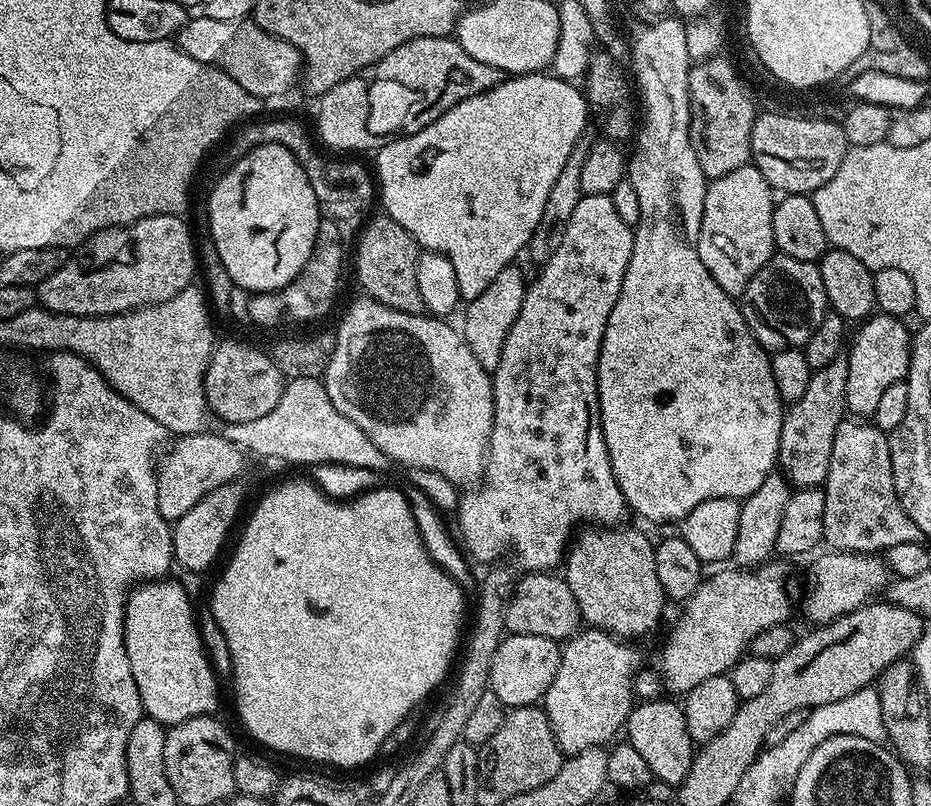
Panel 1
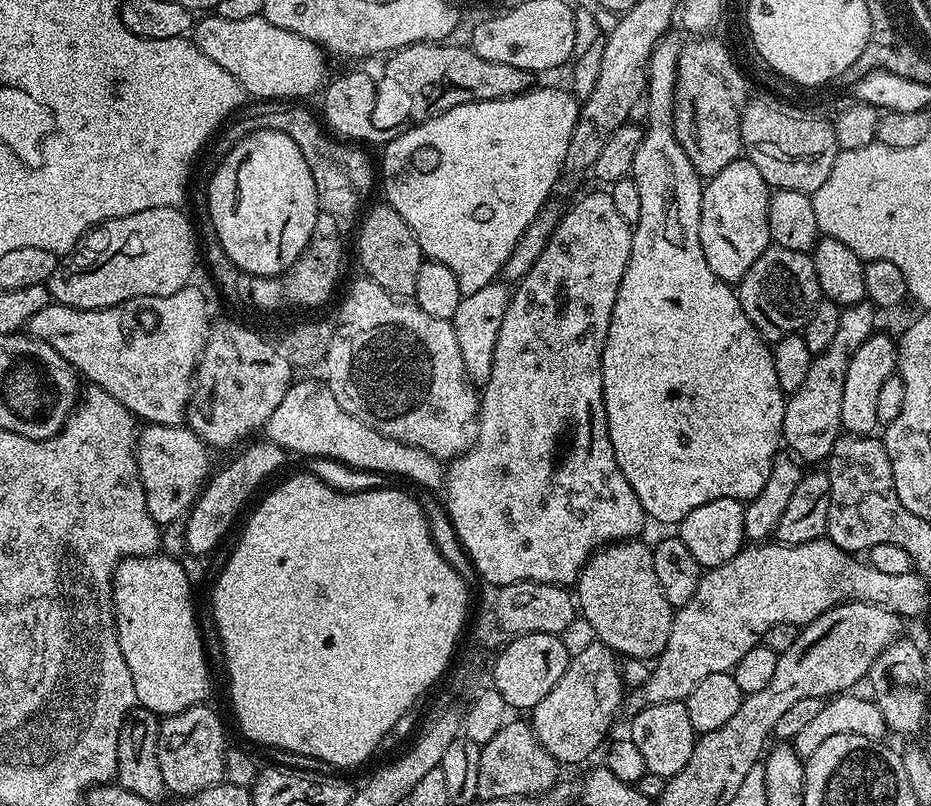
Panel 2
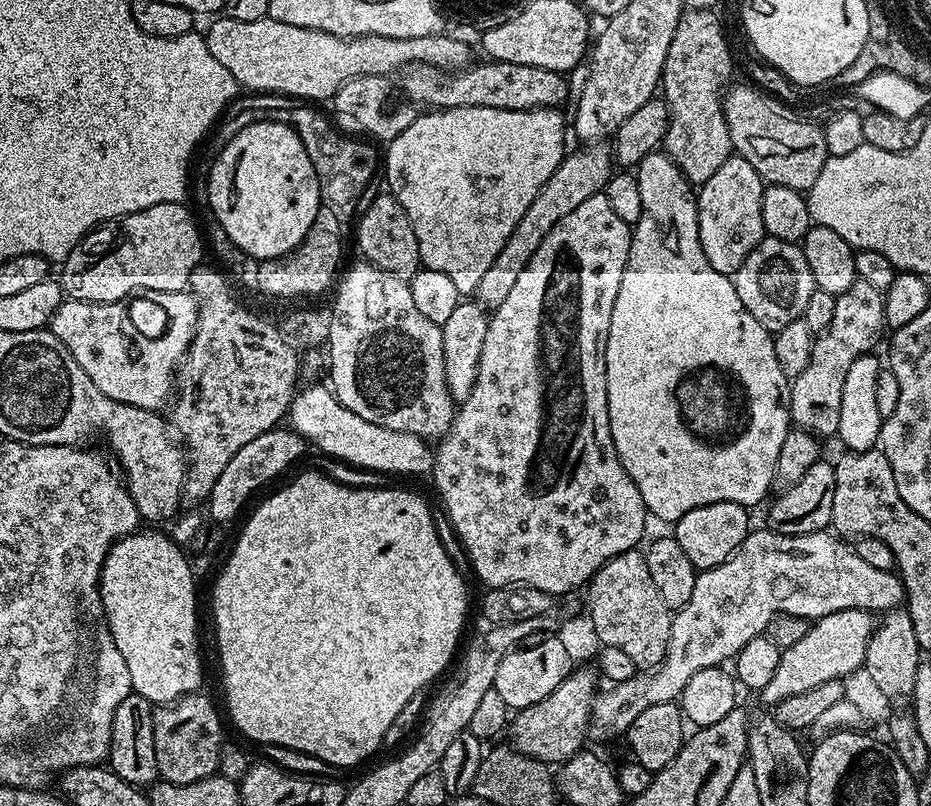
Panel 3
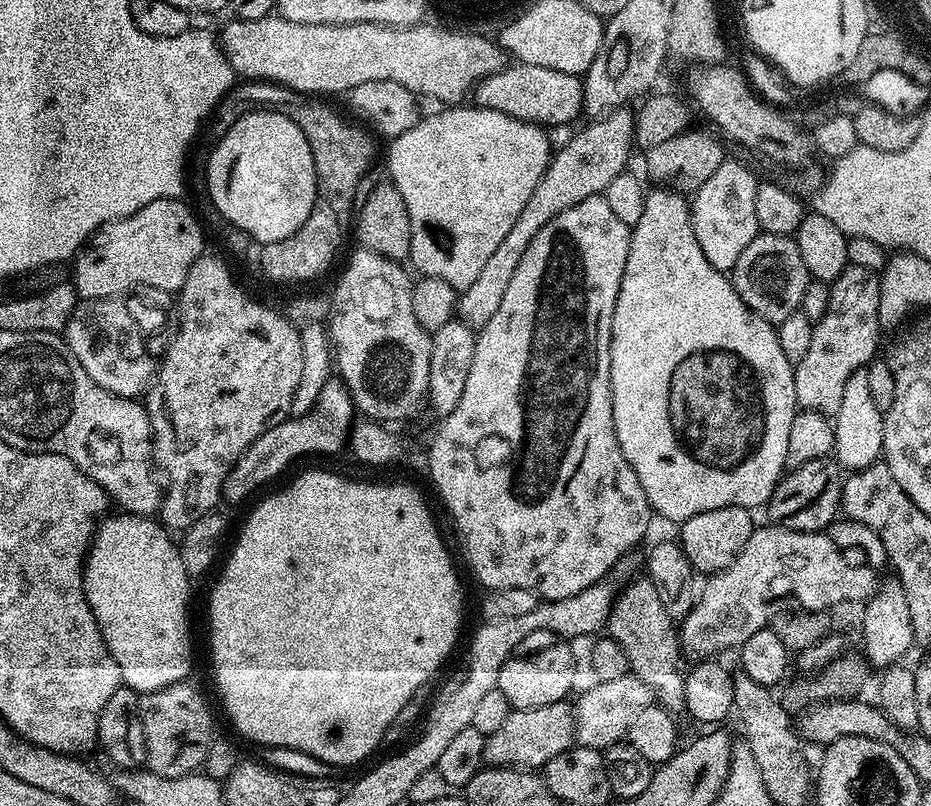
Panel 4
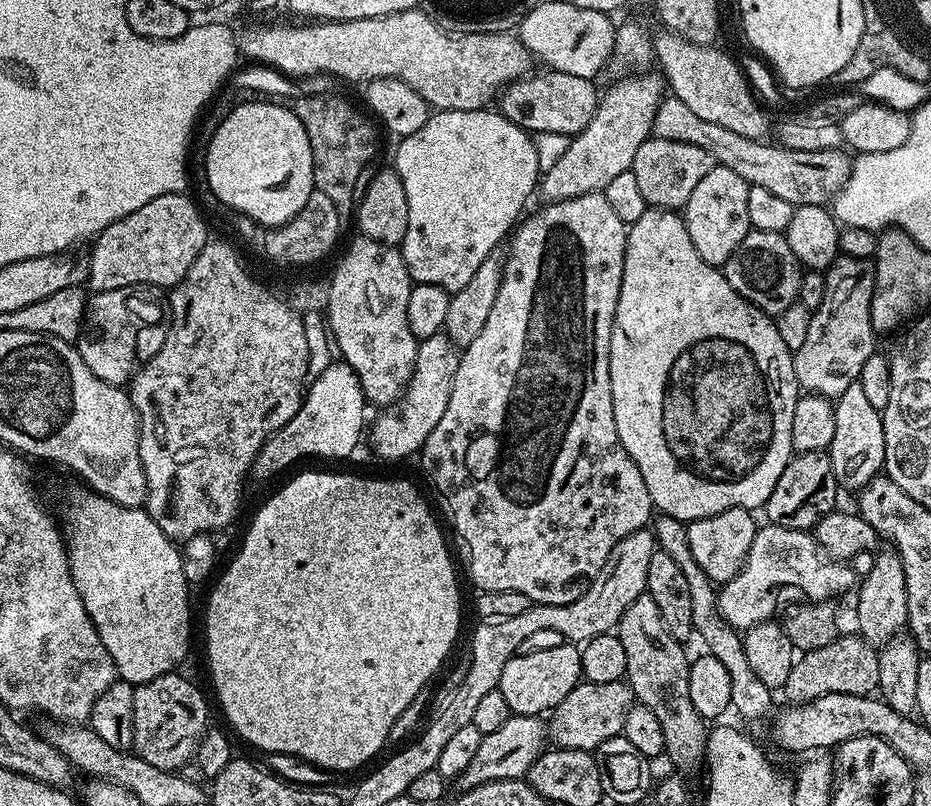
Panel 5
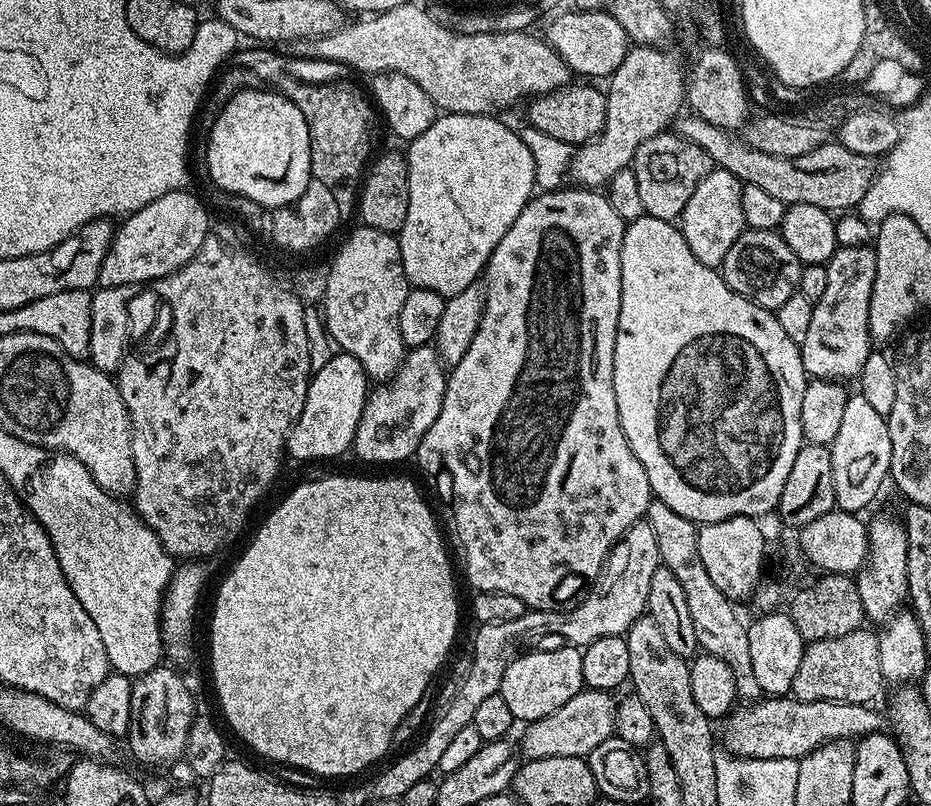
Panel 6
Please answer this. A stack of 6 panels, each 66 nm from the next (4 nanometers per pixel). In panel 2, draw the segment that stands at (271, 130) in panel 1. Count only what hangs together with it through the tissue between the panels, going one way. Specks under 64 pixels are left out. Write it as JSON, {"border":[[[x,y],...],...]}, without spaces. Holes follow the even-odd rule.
{"border":[[[252,102],[252,105],[250,104],[243,109],[243,112],[245,111],[244,116],[237,115],[215,137],[215,140],[217,139],[217,157],[224,157],[242,137],[248,135],[249,132],[258,131],[259,128],[269,128],[290,134],[290,138],[294,138],[294,142],[298,142],[298,150],[302,150],[302,154],[306,158],[306,166],[310,166],[310,170],[314,174],[314,186],[318,194],[318,202],[324,200],[320,205],[320,211],[330,214],[330,217],[334,218],[340,232],[343,234],[351,233],[357,227],[358,221],[369,203],[368,195],[372,192],[372,179],[375,176],[377,179],[378,176],[377,169],[376,172],[372,169],[371,158],[360,149],[363,147],[352,142],[345,142],[340,138],[333,138],[326,131],[325,125],[318,119],[317,113],[315,116],[310,109],[299,108],[296,105],[299,103],[292,102],[287,106],[280,102],[273,104]]]}

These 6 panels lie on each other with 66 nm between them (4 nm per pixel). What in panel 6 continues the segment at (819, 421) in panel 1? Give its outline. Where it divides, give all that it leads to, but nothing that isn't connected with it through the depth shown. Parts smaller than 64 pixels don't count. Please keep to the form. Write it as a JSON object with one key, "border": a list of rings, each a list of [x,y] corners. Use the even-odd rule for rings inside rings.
{"border":[[[862,246],[837,247],[836,252],[828,259],[826,270],[826,291],[812,306],[810,314],[810,331],[799,344],[800,357],[805,373],[817,380],[834,380],[848,382],[848,379],[859,377],[862,365],[874,350],[874,341],[870,334],[870,294],[874,286],[874,274],[878,270],[878,258],[875,247]]]}

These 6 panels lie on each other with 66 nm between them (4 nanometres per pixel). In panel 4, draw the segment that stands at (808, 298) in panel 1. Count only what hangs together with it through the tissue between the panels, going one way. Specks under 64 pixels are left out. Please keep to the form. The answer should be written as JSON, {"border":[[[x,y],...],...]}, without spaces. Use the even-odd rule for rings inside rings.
{"border":[[[760,232],[754,242],[742,250],[738,262],[732,267],[730,279],[736,287],[736,293],[742,302],[746,302],[746,306],[750,306],[750,310],[774,326],[779,326],[783,320],[790,318],[790,314],[799,312],[802,294],[806,294],[810,277],[793,237]]]}

